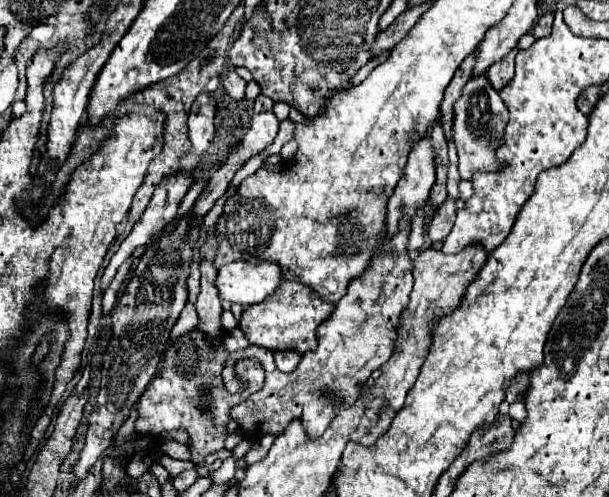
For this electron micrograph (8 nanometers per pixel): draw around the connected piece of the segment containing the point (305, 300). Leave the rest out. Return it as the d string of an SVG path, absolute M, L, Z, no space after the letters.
M287 280L273 294L269 294L265 302L247 306L239 320L239 328L243 330L249 344L265 346L273 352L275 350L295 350L295 352L305 354L317 348L315 328L321 324L325 316L331 314L331 310L333 310L333 304L327 304L325 300L317 298L317 294L309 290L309 286Z

